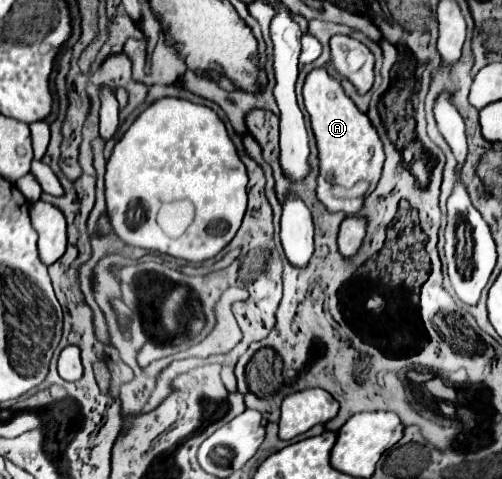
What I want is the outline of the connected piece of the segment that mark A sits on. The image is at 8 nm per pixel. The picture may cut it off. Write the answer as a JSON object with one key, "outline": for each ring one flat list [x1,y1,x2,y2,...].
{"outline":[[312,69,308,73,304,83,304,105,310,113,312,131,320,151,318,199,328,209,342,211,346,217,360,217,360,209,366,197,376,189,382,173,382,141,370,119,358,111,350,97,346,97,340,81,328,75,326,69]]}

